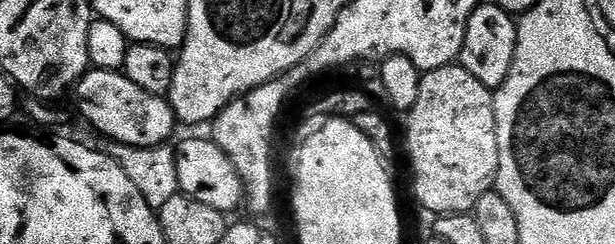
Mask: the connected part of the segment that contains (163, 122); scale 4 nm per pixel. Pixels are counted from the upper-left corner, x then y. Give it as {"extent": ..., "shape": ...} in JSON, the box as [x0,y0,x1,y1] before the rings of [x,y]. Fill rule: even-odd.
{"extent":[75,68,178,147],"shape":[[[89,68],[75,87],[76,105],[80,113],[97,129],[100,137],[108,137],[130,147],[154,147],[173,140],[178,129],[174,111],[165,98],[142,91],[130,83],[123,72]]]}

